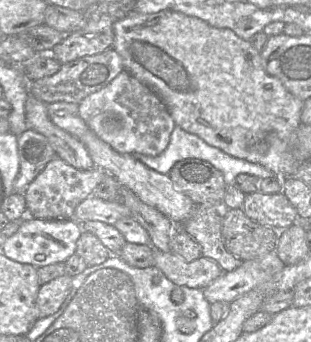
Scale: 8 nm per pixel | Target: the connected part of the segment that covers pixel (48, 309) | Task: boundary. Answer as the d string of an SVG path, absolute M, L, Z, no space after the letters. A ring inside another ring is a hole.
M65 274L40 286L36 299L38 319L50 316L59 310L71 291L72 278Z

